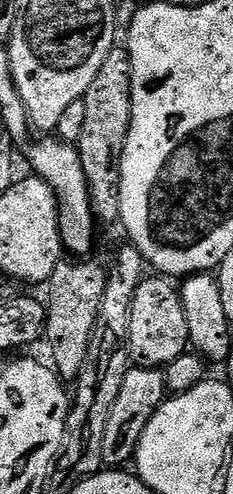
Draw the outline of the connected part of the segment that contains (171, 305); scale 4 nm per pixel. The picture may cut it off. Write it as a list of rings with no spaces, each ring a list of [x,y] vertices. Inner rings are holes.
[[[145,277],[141,279],[134,293],[130,309],[130,329],[126,350],[128,358],[137,367],[154,367],[163,369],[170,361],[189,350],[189,337],[186,313],[175,282],[164,277]]]

